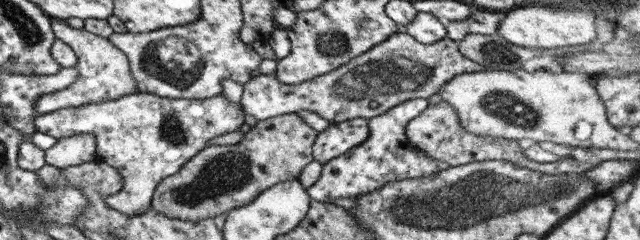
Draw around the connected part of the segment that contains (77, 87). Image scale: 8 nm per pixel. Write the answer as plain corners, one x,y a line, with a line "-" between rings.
51,17
49,22
51,22
56,40
65,42
65,45
71,46
71,50
75,52
78,58
75,67
79,71
79,79
74,80
73,84
63,90
53,91
51,94
42,94
36,100
35,110
37,110
37,114
43,115
65,108
77,108
78,106
121,98
126,94
135,94
141,91
138,82
132,75
128,58
121,50
113,46
113,42
97,36
98,34
87,32
84,28
73,28
63,19

